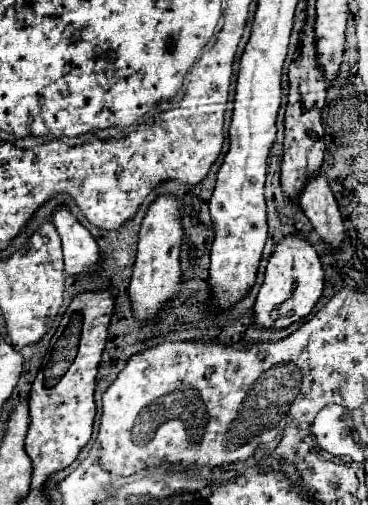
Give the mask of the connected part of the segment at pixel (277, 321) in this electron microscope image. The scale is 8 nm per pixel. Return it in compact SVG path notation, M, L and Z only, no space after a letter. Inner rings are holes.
M286 236L276 244L276 252L268 260L266 278L254 304L256 328L282 330L306 318L324 290L324 270L316 250L302 236Z

